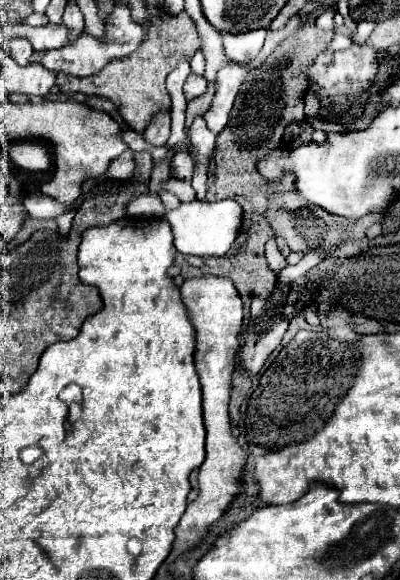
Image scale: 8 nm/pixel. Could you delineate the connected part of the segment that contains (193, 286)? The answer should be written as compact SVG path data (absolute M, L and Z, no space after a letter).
M203 275L203 279L187 279L187 285L181 287L181 301L187 307L187 315L191 319L191 325L195 327L195 341L197 341L197 351L195 351L195 369L199 375L199 383L203 389L203 421L207 429L207 439L205 439L205 461L199 467L199 497L197 501L191 501L187 505L187 511L183 513L179 525L175 527L175 543L173 543L173 553L169 561L173 561L177 555L181 555L185 549L195 547L207 533L207 527L217 521L231 499L239 493L239 477L241 469L245 463L245 453L239 447L237 439L231 435L231 425L229 425L229 415L227 415L227 403L229 403L229 391L231 391L231 375L235 371L235 359L237 359L237 349L239 349L239 331L243 323L243 303L241 297L229 277L223 275Z

